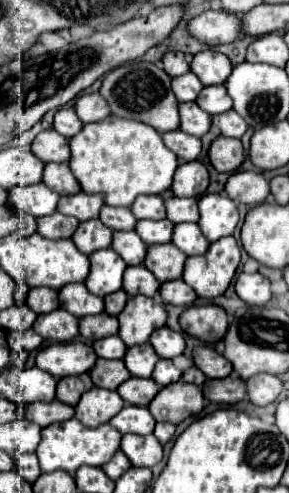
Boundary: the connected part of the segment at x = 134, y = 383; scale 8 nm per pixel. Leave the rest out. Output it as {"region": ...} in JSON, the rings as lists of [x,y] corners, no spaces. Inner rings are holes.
{"region":[[[129,378],[127,382],[123,382],[117,392],[119,396],[127,402],[127,404],[135,404],[135,406],[147,406],[151,402],[151,398],[155,398],[155,394],[161,388],[157,386],[155,380],[151,378]]]}

